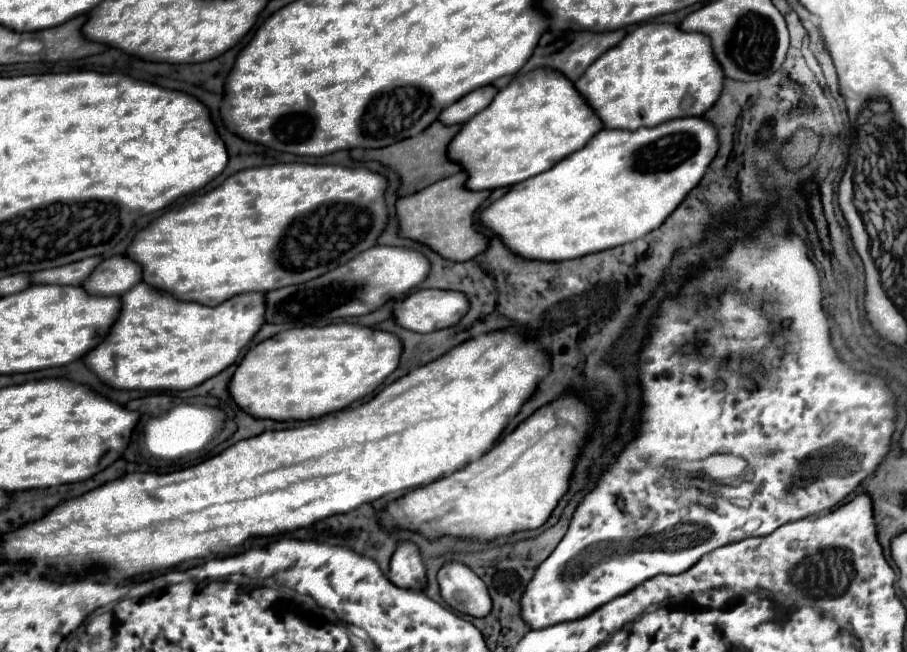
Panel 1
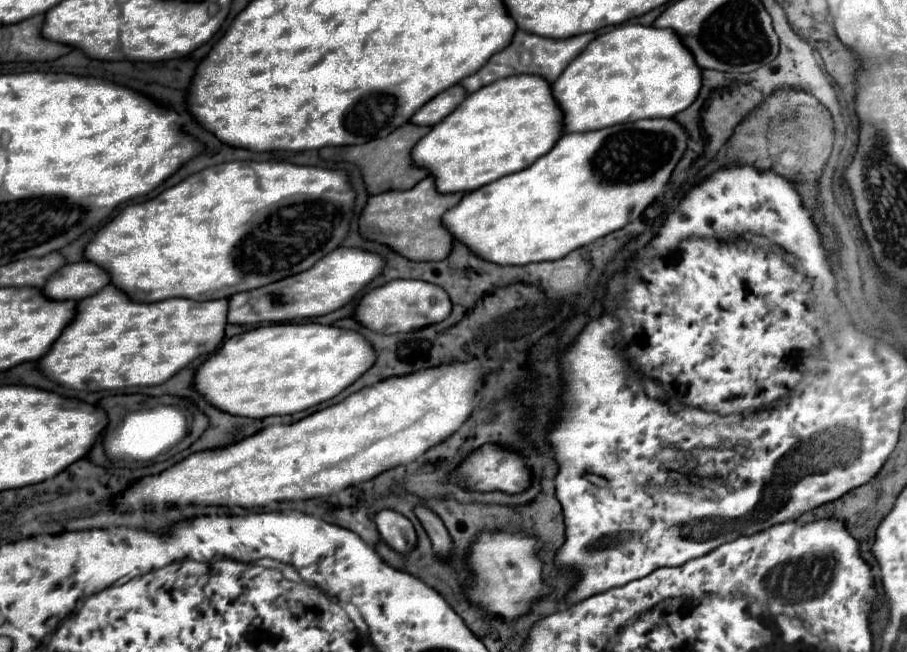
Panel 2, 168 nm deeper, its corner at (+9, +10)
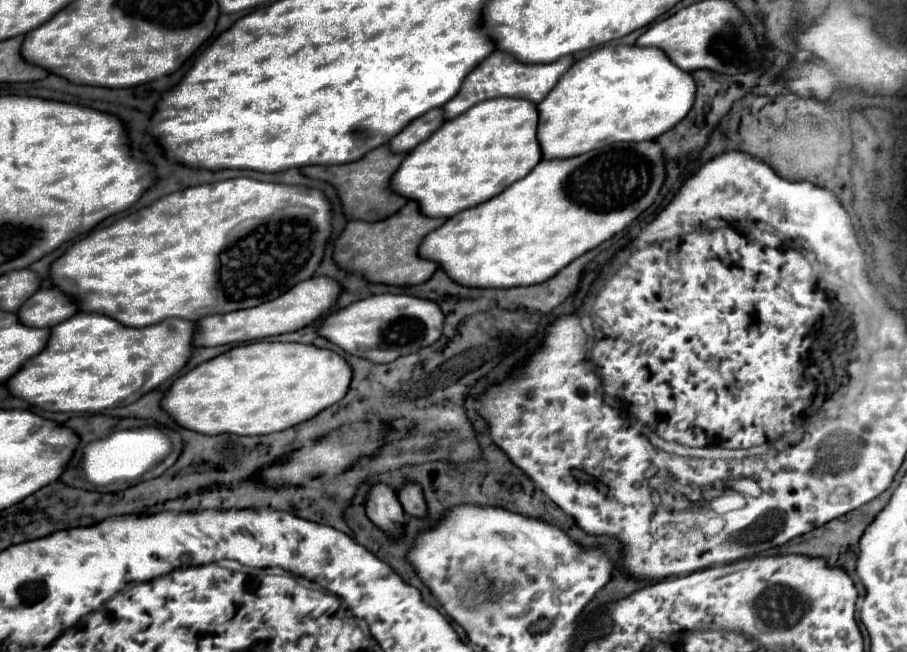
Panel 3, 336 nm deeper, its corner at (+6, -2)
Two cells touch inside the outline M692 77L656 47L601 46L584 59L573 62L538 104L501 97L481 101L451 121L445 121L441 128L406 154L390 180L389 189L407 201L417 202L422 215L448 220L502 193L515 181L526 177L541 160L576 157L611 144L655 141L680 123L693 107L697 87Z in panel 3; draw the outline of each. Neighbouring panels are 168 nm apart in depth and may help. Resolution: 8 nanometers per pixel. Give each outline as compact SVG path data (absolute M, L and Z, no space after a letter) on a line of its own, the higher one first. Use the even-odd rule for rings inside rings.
M605 45L593 50L584 59L573 62L546 98L535 104L542 160L576 157L611 144L655 141L680 123L693 107L697 87L692 77L690 72L679 69L656 47Z
M510 97L481 101L451 121L445 121L441 128L406 154L390 180L389 189L400 197L405 197L407 201L417 202L422 215L448 220L460 211L476 207L502 193L538 165L542 154L537 128L538 110L530 101Z

